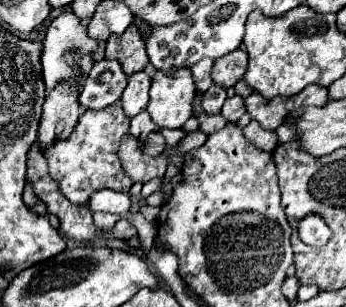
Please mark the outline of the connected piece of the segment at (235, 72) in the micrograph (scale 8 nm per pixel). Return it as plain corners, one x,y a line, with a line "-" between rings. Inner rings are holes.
234,49
214,61
212,79
224,89
234,87
234,83
244,77
246,67
248,67
248,53
244,49

